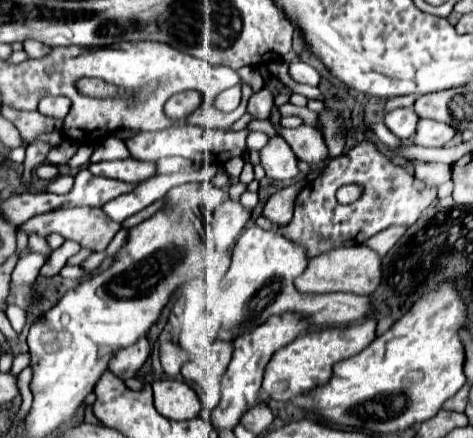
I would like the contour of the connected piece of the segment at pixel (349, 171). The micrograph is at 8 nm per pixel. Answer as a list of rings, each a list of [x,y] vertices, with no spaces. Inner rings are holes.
[[[363,141],[349,153],[331,159],[317,179],[313,179],[297,197],[293,219],[287,225],[275,225],[265,217],[257,219],[257,225],[265,229],[279,231],[281,235],[303,243],[309,257],[321,255],[329,249],[357,245],[363,239],[387,229],[389,225],[413,225],[419,215],[437,199],[437,187],[425,187],[415,179],[413,173],[395,165],[387,155],[383,155],[375,143]],[[343,185],[361,185],[363,193],[359,201],[351,205],[341,205],[335,199],[335,191]]]

